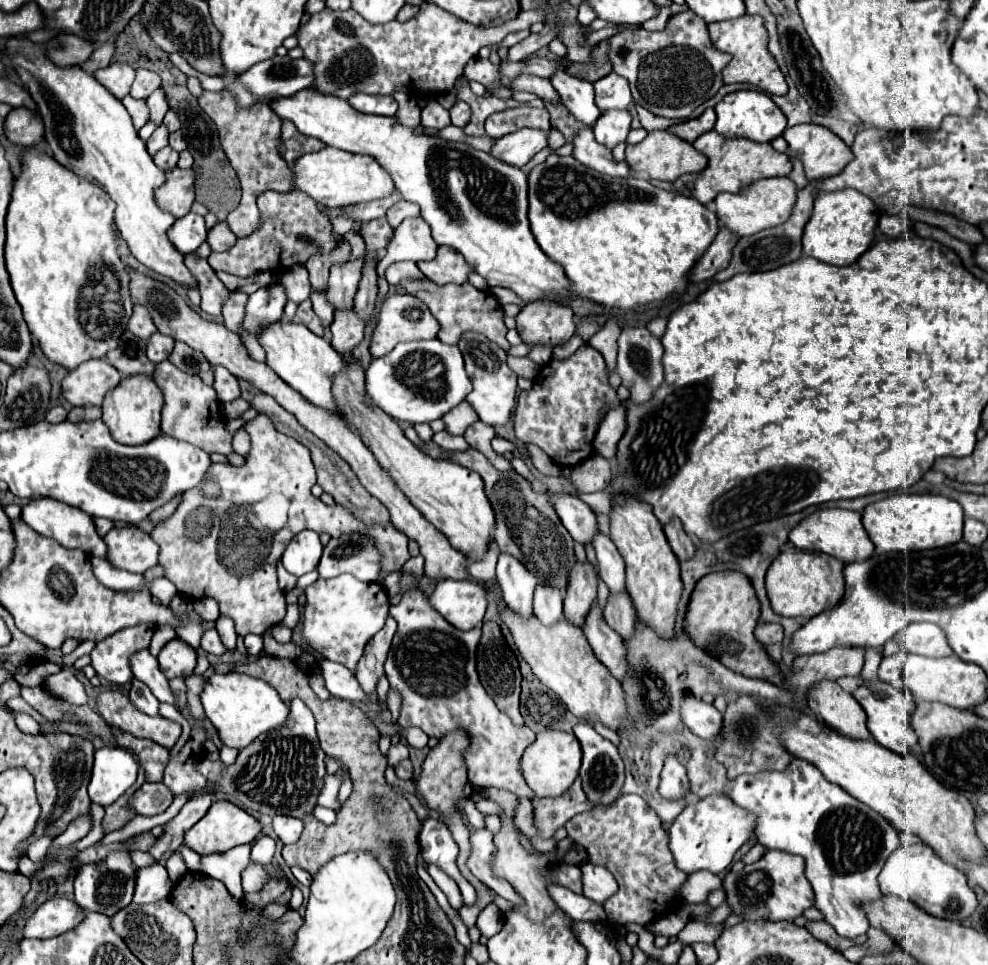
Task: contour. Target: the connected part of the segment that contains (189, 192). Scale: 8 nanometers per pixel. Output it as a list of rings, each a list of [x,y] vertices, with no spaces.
[[[175,167],[169,169],[169,173],[165,175],[165,183],[155,189],[155,201],[163,211],[171,213],[173,217],[185,217],[195,201],[195,171]]]

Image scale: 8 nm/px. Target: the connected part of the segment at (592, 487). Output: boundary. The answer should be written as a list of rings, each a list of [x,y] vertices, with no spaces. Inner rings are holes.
[[[589,457],[581,465],[573,469],[571,483],[579,493],[593,493],[603,491],[609,487],[609,481],[613,479],[611,463],[603,457]]]

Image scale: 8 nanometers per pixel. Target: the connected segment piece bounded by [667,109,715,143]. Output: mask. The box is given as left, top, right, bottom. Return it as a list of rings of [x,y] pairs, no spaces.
[[[705,109],[705,113],[697,119],[689,119],[689,121],[681,121],[677,125],[671,125],[667,131],[677,135],[683,141],[693,143],[699,135],[711,131],[715,125],[715,109]]]

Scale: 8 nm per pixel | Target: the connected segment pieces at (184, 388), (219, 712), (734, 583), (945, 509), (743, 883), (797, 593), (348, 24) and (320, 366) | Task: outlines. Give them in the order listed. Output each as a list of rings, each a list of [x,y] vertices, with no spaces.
[[[163,361],[157,365],[153,373],[157,385],[165,393],[165,407],[161,415],[161,431],[187,441],[195,447],[201,447],[207,453],[221,453],[221,455],[231,455],[233,453],[233,435],[225,429],[225,419],[221,413],[221,401],[217,401],[215,389],[209,385],[203,385],[199,375],[183,373],[169,361]]]
[[[241,673],[211,675],[201,693],[201,703],[205,707],[207,719],[217,729],[217,735],[223,741],[223,745],[235,749],[243,749],[249,743],[253,743],[261,733],[267,733],[283,725],[289,715],[289,707],[279,699],[277,691],[271,685]]]
[[[719,571],[709,573],[697,581],[687,605],[683,625],[685,633],[697,647],[705,649],[711,657],[721,661],[731,671],[757,679],[781,675],[779,667],[769,659],[763,645],[753,635],[757,619],[759,619],[759,601],[755,597],[755,589],[749,583],[749,579],[737,571]]]
[[[893,495],[883,501],[871,503],[861,519],[867,535],[871,537],[877,553],[937,549],[955,545],[963,537],[963,509],[957,501],[941,495]]]
[[[767,851],[763,855],[763,859],[759,859],[757,863],[745,865],[741,871],[729,871],[723,879],[723,889],[727,893],[727,905],[733,907],[733,913],[745,915],[747,921],[757,921],[757,919],[791,921],[791,919],[799,917],[805,909],[813,907],[813,889],[811,889],[807,877],[805,877],[805,861],[801,861],[801,857],[797,857],[793,853]]]
[[[785,549],[767,569],[765,587],[771,601],[771,609],[783,617],[801,617],[811,619],[823,611],[833,609],[843,597],[843,563],[831,555]]]
[[[425,3],[419,7],[419,13],[405,21],[389,21],[385,25],[369,25],[363,21],[359,13],[353,9],[347,11],[333,11],[323,9],[321,13],[311,15],[311,19],[297,29],[299,47],[303,49],[303,57],[315,65],[315,89],[323,93],[333,93],[337,97],[351,97],[355,93],[369,93],[369,95],[393,95],[397,85],[413,85],[423,81],[423,97],[433,97],[435,93],[447,93],[453,89],[455,79],[463,75],[463,67],[471,57],[479,53],[483,45],[499,43],[507,33],[529,29],[533,23],[541,23],[541,13],[521,11],[517,19],[503,23],[501,27],[475,27],[433,3]]]
[[[281,321],[265,325],[257,337],[259,337],[261,347],[265,349],[265,363],[287,385],[291,385],[295,391],[299,391],[313,405],[337,413],[337,405],[335,405],[333,393],[331,393],[331,375],[335,375],[337,371],[341,371],[345,367],[345,359],[327,341],[323,341],[315,333],[311,333],[301,323],[283,325]]]

